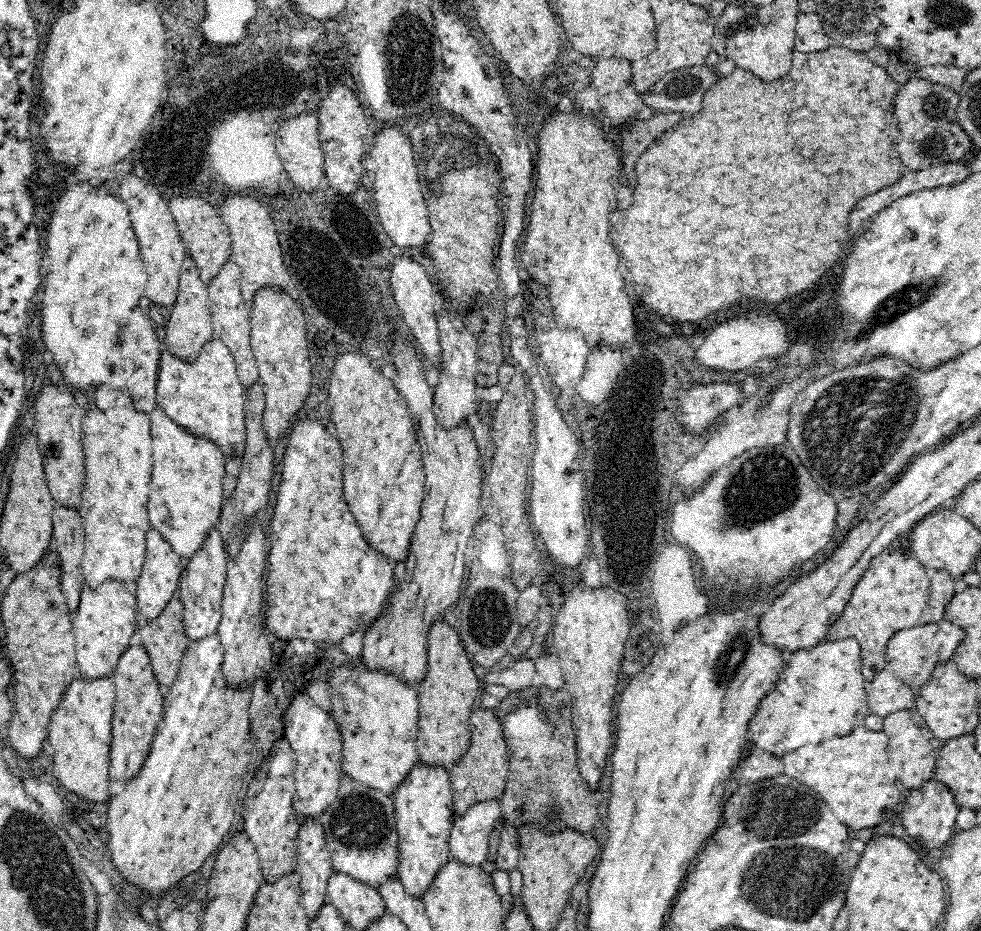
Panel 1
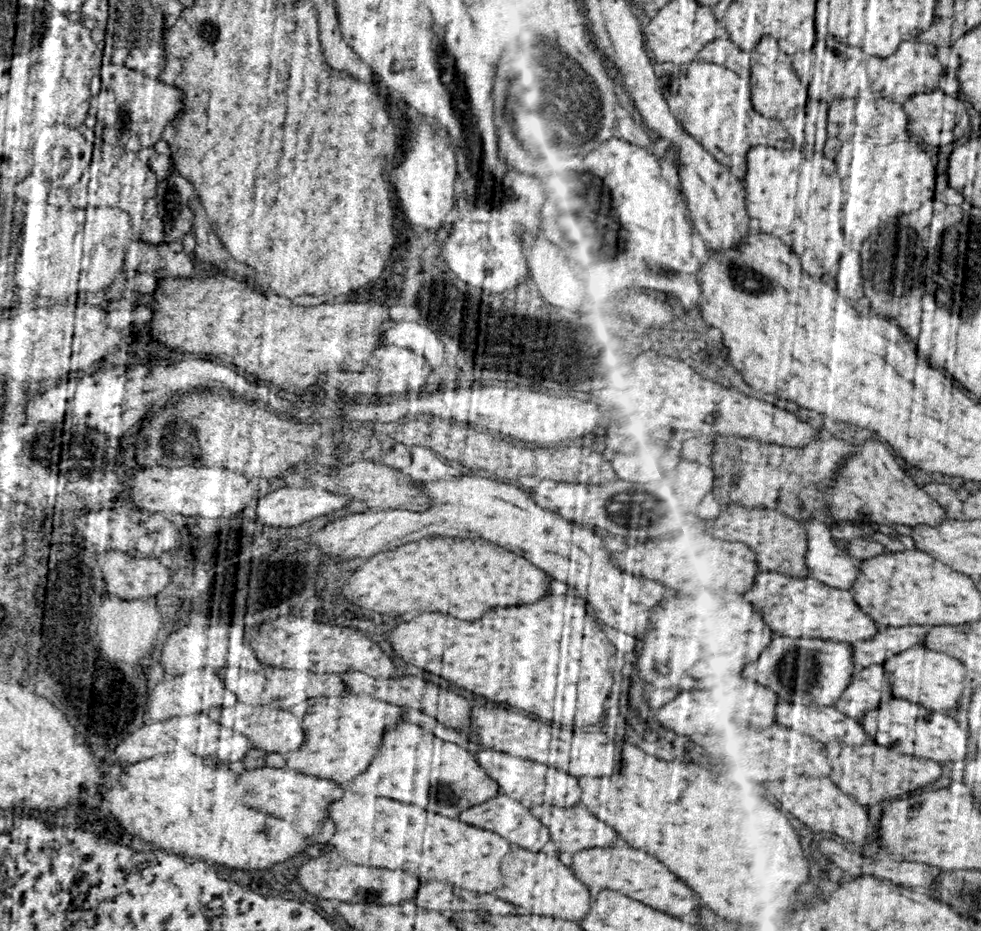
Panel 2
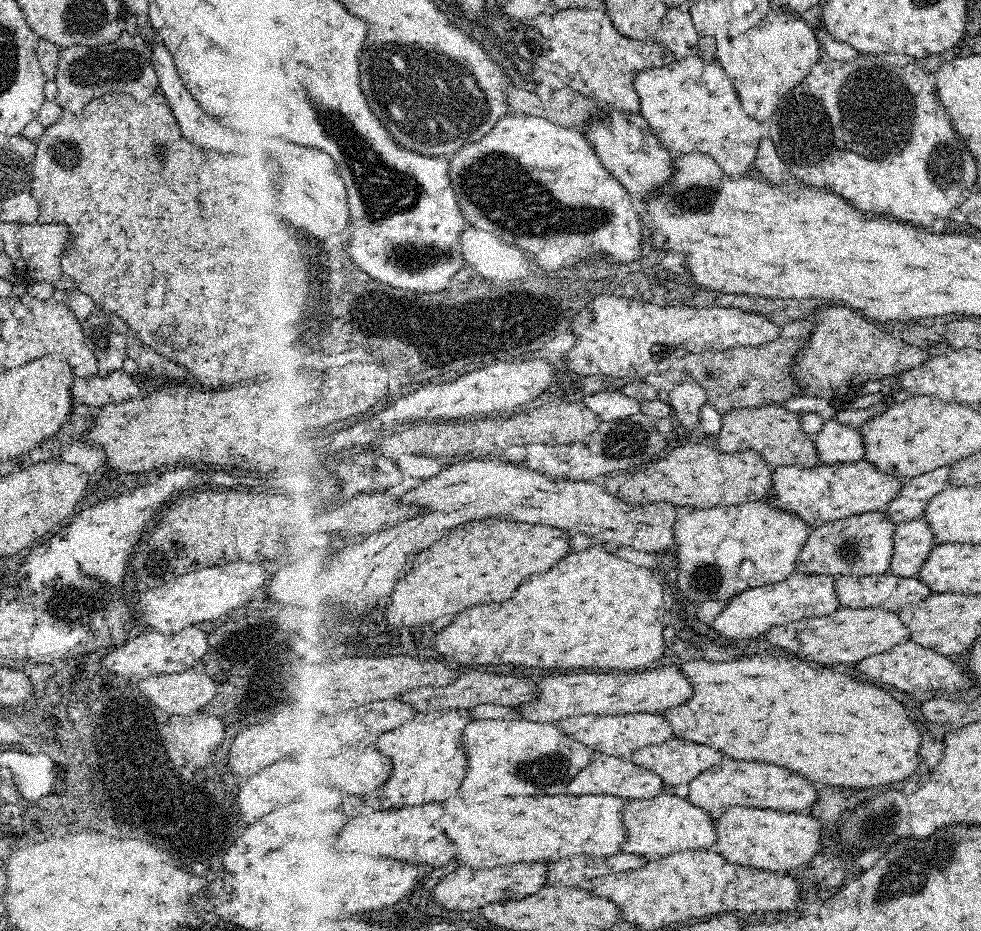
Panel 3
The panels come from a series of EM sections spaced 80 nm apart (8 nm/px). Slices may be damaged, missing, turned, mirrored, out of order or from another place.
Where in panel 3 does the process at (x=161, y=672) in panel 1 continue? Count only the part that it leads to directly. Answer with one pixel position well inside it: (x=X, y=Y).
(x=676, y=761)

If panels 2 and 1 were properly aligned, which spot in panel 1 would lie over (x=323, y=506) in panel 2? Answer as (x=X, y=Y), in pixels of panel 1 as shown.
(x=418, y=309)

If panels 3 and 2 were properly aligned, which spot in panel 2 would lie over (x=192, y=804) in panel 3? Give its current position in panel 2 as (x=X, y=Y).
(x=99, y=681)

